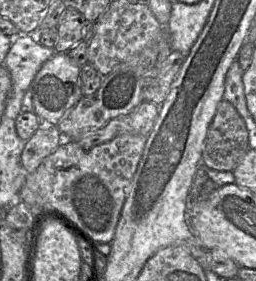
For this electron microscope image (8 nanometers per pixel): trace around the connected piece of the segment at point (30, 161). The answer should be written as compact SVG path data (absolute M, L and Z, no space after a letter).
M41 122L32 138L26 141L21 155L22 166L26 173L33 173L64 139L56 125Z

